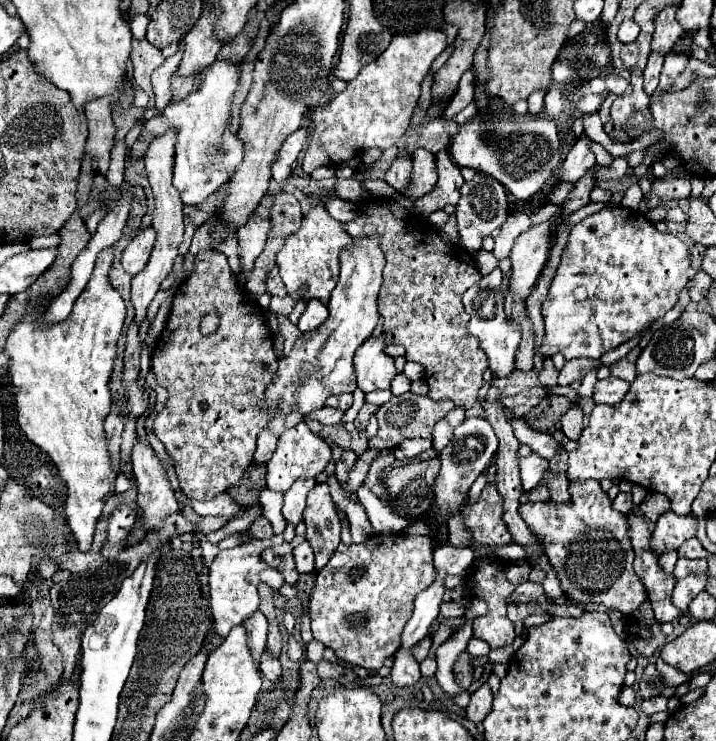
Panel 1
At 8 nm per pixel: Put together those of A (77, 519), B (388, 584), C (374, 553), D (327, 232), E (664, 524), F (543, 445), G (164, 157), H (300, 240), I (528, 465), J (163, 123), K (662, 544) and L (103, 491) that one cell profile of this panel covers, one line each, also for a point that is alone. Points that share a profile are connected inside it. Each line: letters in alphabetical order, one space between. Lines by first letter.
A L
B C
D H
E K
F
G
I
J

